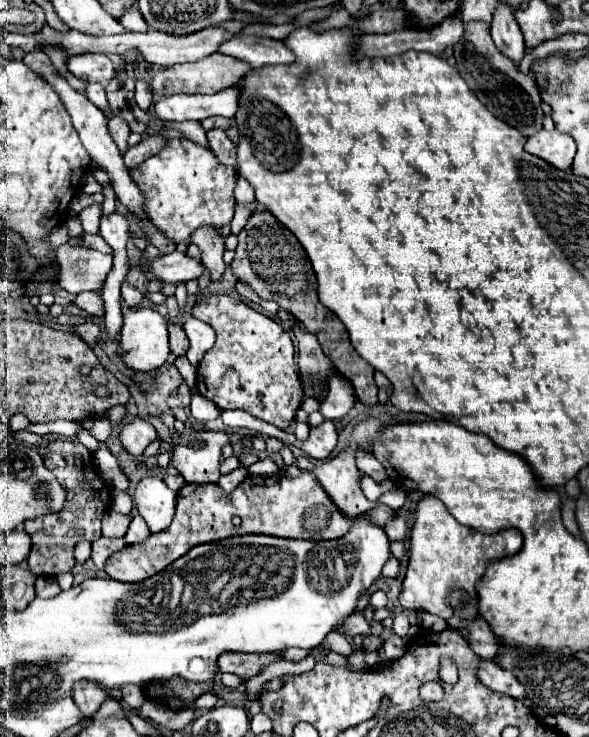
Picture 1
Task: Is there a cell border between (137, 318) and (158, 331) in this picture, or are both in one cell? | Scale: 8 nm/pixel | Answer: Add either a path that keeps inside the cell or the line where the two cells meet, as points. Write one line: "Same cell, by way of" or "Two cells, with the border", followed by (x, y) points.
Same cell, by way of (149, 319)

